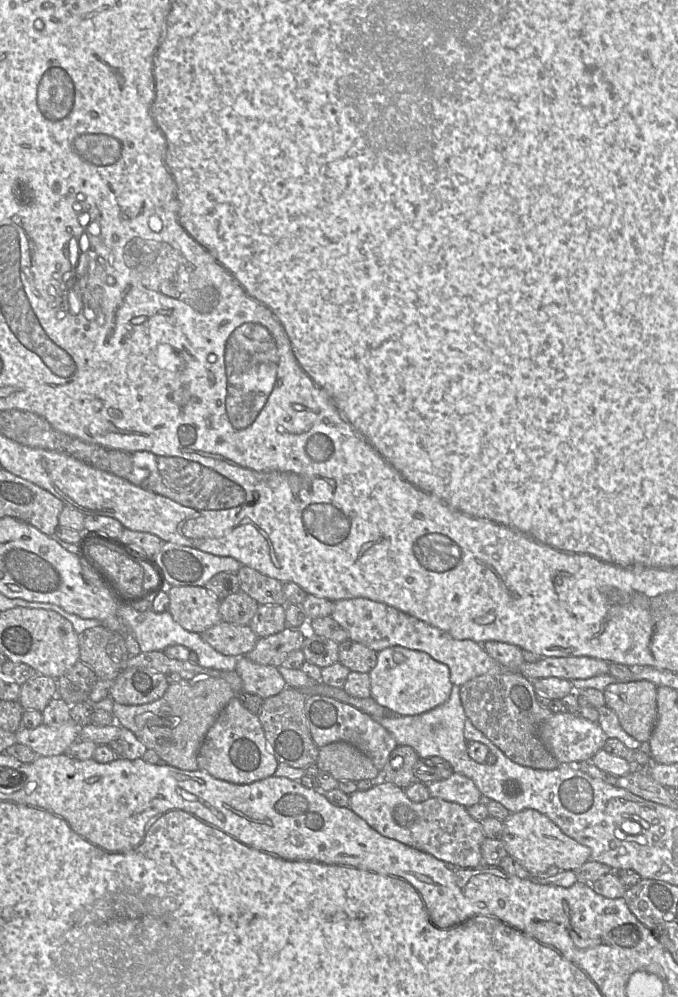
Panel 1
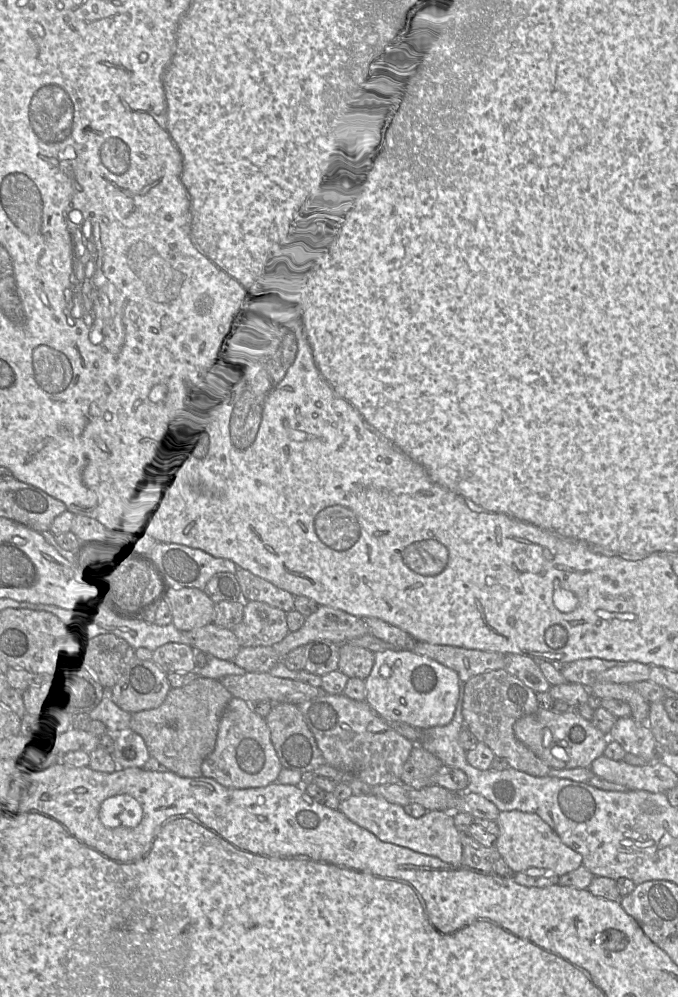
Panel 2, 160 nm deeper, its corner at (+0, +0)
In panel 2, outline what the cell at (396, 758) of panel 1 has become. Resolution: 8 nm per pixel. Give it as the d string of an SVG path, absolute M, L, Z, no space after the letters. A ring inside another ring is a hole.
M414 744L405 762L400 782L414 789L432 785L434 775L441 768L441 760L418 744Z

